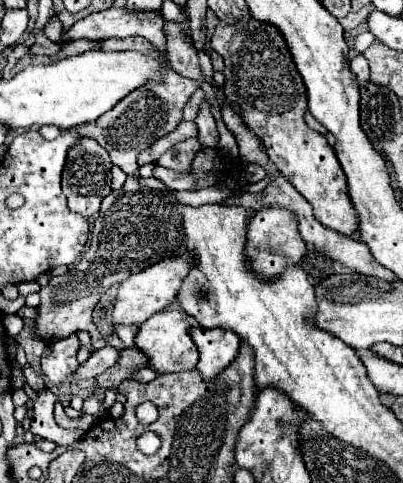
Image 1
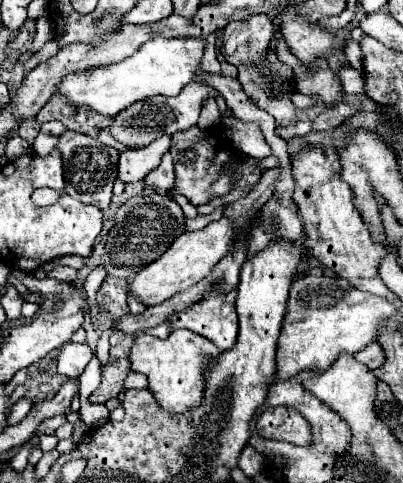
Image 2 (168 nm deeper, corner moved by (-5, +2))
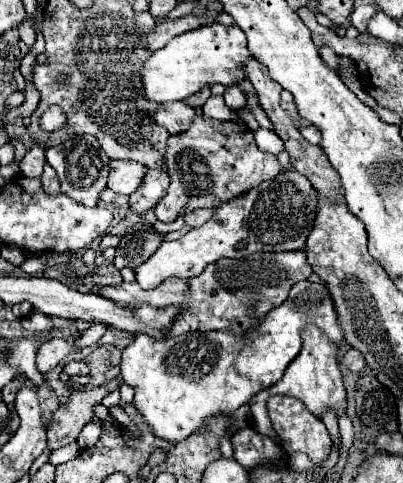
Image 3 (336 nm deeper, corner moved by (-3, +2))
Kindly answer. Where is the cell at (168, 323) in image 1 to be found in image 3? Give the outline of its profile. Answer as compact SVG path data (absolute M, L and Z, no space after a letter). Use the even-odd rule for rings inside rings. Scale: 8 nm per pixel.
M302 280L290 288L290 296L282 306L266 314L262 328L258 328L258 336L254 336L254 344L242 344L242 336L230 336L230 332L186 332L170 340L154 340L146 334L138 334L122 352L122 380L136 390L134 406L146 418L146 422L150 422L152 432L164 440L178 442L202 428L202 422L208 416L232 414L242 404L248 404L254 394L276 384L284 376L288 364L302 350L302 330L312 324L324 330L332 344L344 344L344 330L326 284Z

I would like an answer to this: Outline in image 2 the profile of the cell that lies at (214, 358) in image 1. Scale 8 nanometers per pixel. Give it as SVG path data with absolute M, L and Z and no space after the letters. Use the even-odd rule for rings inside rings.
M212 288L208 296L194 302L182 312L170 314L170 330L186 328L196 334L212 340L222 352L232 348L238 336L238 316L236 316L236 290L222 294L218 288Z

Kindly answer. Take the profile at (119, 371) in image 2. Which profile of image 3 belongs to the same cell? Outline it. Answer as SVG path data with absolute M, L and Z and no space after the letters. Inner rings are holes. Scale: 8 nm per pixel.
M112 378L110 382L90 388L90 390L76 390L72 392L66 406L58 408L52 414L52 422L48 428L48 448L56 450L64 444L70 444L78 438L80 430L92 420L94 406L102 402L102 398L120 386L120 378Z

